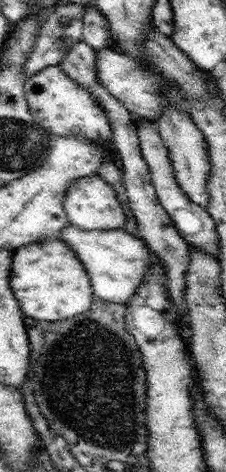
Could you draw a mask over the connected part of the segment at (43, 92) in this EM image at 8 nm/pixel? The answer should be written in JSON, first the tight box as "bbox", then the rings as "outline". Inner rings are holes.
{"bbox":[25,65,113,144],"outline":[[[53,65],[45,67],[31,75],[25,80],[25,98],[31,114],[37,124],[40,124],[45,130],[56,135],[85,135],[96,143],[108,144],[113,139],[111,125],[104,111],[104,108],[99,104],[99,101],[85,88],[82,88],[78,82],[74,81],[66,72],[59,66]]]}

